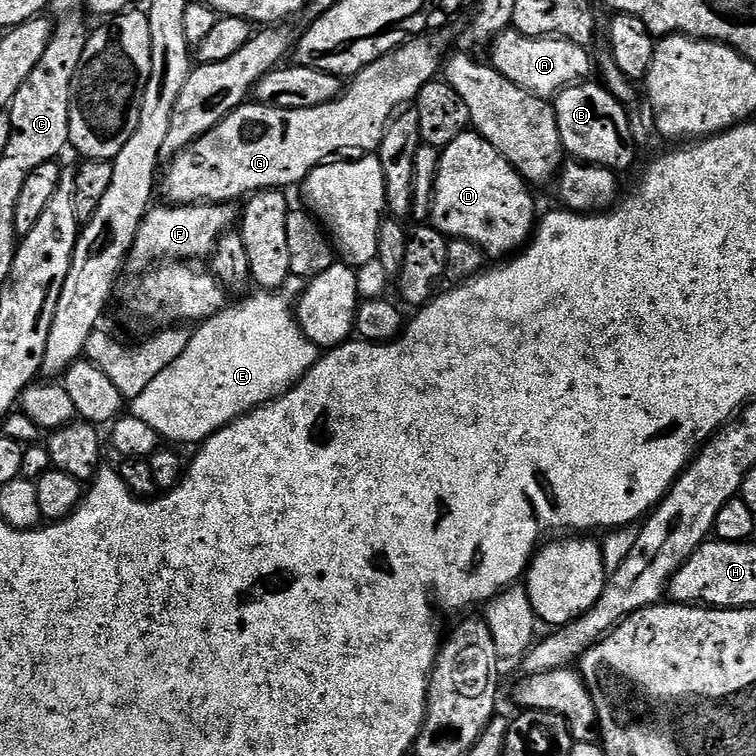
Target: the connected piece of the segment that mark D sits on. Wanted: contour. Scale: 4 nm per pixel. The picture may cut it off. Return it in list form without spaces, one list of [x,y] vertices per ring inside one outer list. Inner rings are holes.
[[[474,130],[464,131],[460,136],[454,138],[452,142],[442,148],[440,165],[438,166],[438,174],[436,175],[436,189],[432,195],[432,215],[430,217],[431,227],[437,228],[438,231],[446,237],[474,242],[484,252],[485,257],[511,257],[513,254],[519,252],[520,249],[532,239],[533,231],[538,223],[538,211],[536,212],[536,204],[532,201],[531,191],[533,192],[533,189],[529,187],[524,177],[516,171],[514,166],[510,166],[510,162],[506,162],[506,158],[502,158],[502,154],[498,154],[498,150],[494,150],[494,146],[490,146],[490,142],[486,142],[486,138],[482,138]]]

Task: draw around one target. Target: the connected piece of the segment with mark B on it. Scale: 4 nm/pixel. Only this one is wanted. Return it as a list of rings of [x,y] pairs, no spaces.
[[[592,83],[569,84],[555,97],[554,107],[564,151],[585,164],[601,164],[613,170],[628,168],[636,160],[636,140],[628,121],[629,109],[614,99],[603,83]]]

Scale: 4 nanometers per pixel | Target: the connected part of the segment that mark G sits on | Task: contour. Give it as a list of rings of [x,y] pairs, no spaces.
[[[436,38],[409,39],[394,51],[370,62],[370,66],[356,73],[349,83],[353,84],[349,88],[347,85],[337,100],[326,102],[326,106],[314,106],[310,110],[282,110],[255,102],[241,104],[226,119],[218,122],[218,126],[199,136],[177,156],[171,157],[172,169],[168,173],[165,171],[162,176],[162,192],[164,188],[173,205],[232,204],[265,190],[288,190],[291,184],[303,185],[318,165],[327,164],[341,154],[375,153],[397,111],[411,105],[419,91],[437,79],[442,60],[440,44],[432,39]]]

